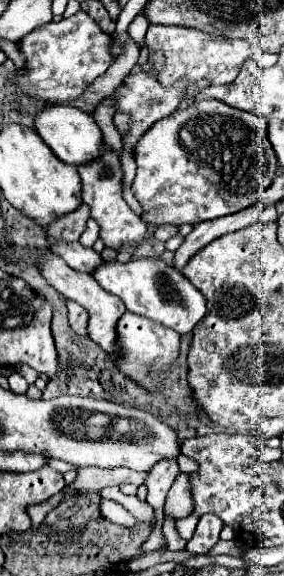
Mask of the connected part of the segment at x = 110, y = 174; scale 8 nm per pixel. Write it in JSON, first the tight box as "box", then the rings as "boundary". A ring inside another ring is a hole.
{"box":[77,143,147,249],"boundary":[[[103,143],[99,157],[95,157],[93,161],[87,161],[85,165],[79,165],[77,171],[81,177],[81,185],[83,185],[83,201],[89,205],[91,217],[99,223],[101,227],[99,237],[105,241],[105,245],[119,249],[121,243],[141,243],[141,239],[147,233],[147,227],[145,227],[145,221],[141,221],[141,217],[137,217],[129,209],[129,205],[125,203],[121,195],[123,169],[121,169],[119,157]]]}

